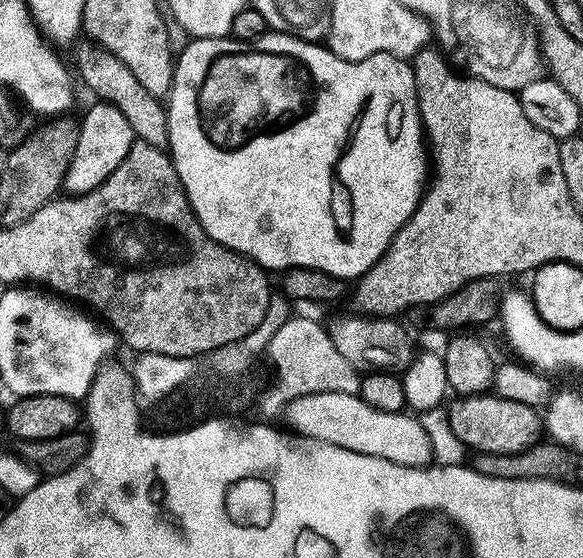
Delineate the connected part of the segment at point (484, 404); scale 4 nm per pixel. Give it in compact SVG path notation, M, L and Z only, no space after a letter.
M494 395L459 397L453 401L445 409L449 425L457 439L475 453L520 453L536 444L545 429L540 410L533 405L513 403L513 399Z

